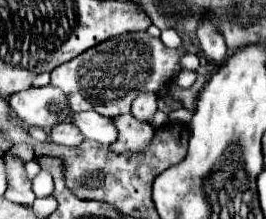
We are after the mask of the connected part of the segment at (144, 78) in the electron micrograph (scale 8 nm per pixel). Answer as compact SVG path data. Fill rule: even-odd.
M146 31L128 33L102 41L102 45L86 49L82 57L76 57L74 61L54 69L52 85L58 85L68 95L70 109L76 113L94 109L106 117L118 117L130 113L130 105L140 93L158 93L162 85L172 83L182 69L180 57L184 53L184 47L168 49L160 39L148 35Z

